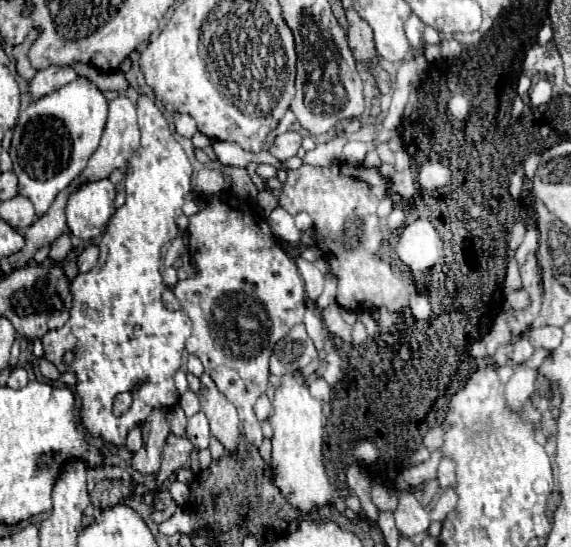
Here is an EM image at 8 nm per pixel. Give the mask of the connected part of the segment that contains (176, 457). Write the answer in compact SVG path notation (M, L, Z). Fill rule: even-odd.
M170 433L168 439L166 439L166 445L162 449L162 465L156 473L156 479L162 483L172 473L182 469L184 463L190 459L190 451L192 451L192 443L188 439L176 437L174 433Z

